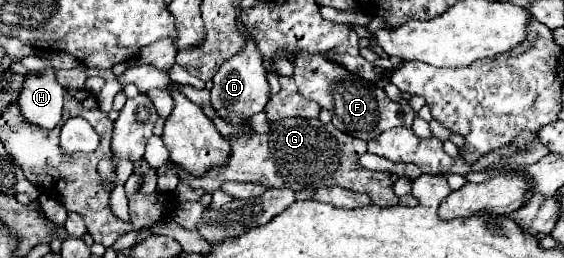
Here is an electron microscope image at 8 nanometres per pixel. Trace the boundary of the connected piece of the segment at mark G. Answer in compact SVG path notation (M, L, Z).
M289 117L271 123L269 135L253 133L251 137L227 137L227 141L231 145L231 153L225 165L211 167L203 177L193 177L191 173L175 165L179 181L187 183L193 189L205 189L205 193L215 193L225 181L253 181L265 187L289 187L293 191L315 191L325 185L339 185L357 193L367 193L379 207L397 205L389 173L375 173L359 165L359 155L367 151L367 143L345 135L333 123Z

